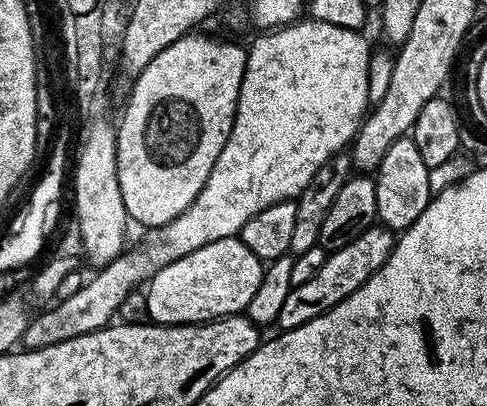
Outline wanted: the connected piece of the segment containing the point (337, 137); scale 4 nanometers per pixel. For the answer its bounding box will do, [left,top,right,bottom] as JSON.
[21,20,372,350]

